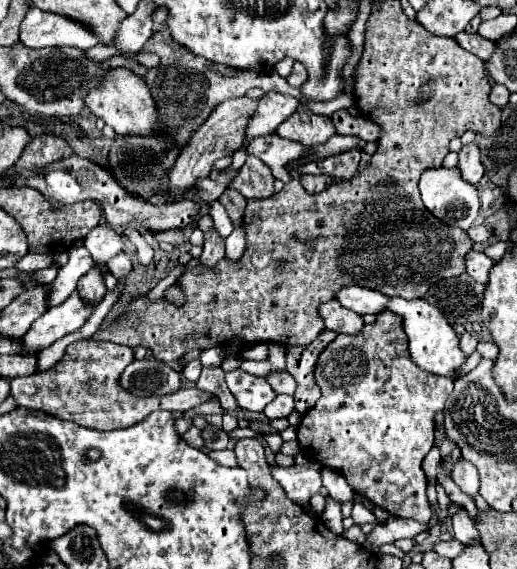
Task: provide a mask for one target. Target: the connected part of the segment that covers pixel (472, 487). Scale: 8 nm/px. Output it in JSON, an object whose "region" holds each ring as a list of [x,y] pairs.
{"region":[[[460,460],[454,470],[452,470],[452,480],[458,484],[458,488],[468,494],[470,498],[476,498],[478,496],[478,484],[480,484],[480,478],[478,478],[478,472],[472,464]]]}

